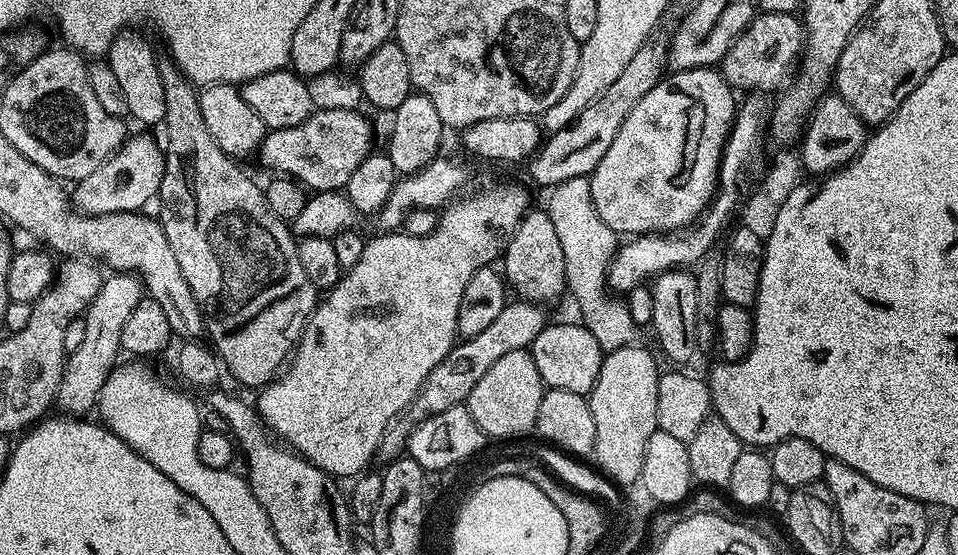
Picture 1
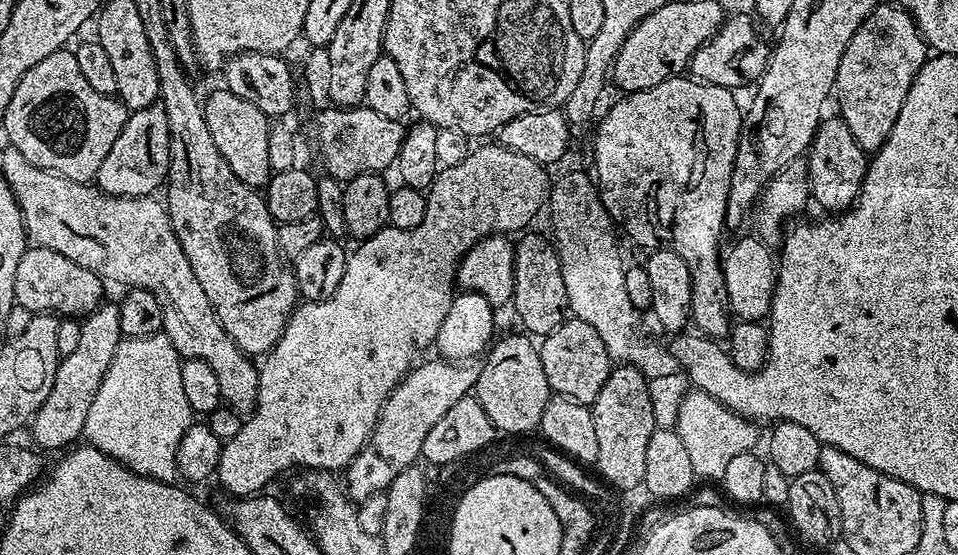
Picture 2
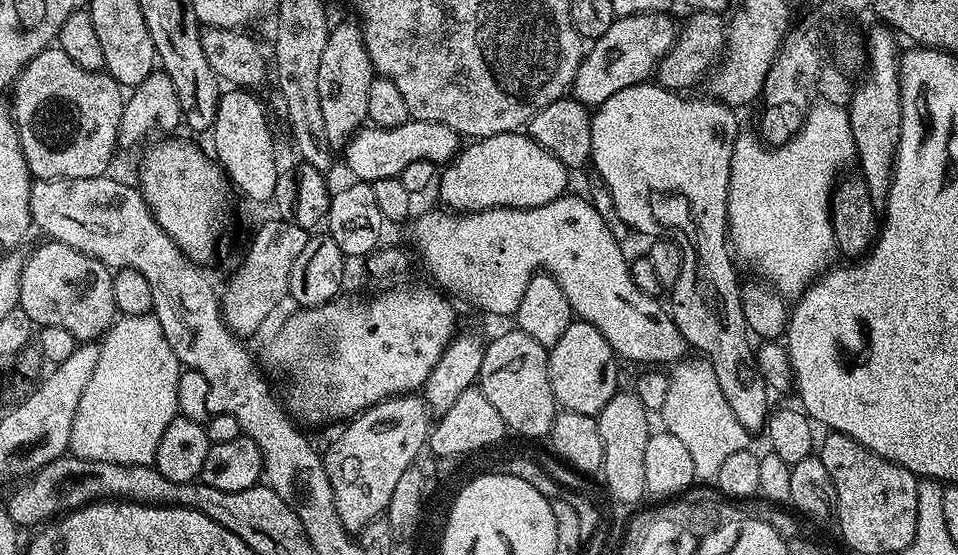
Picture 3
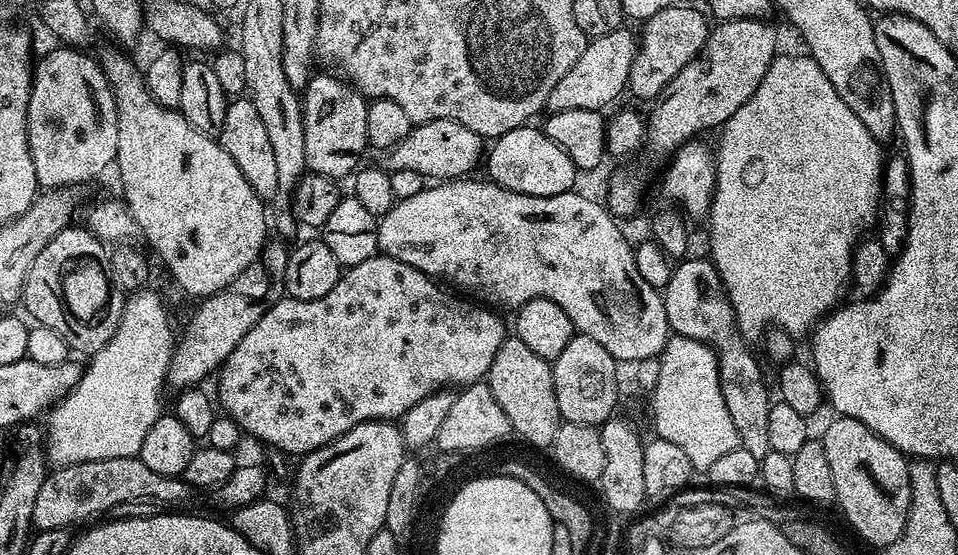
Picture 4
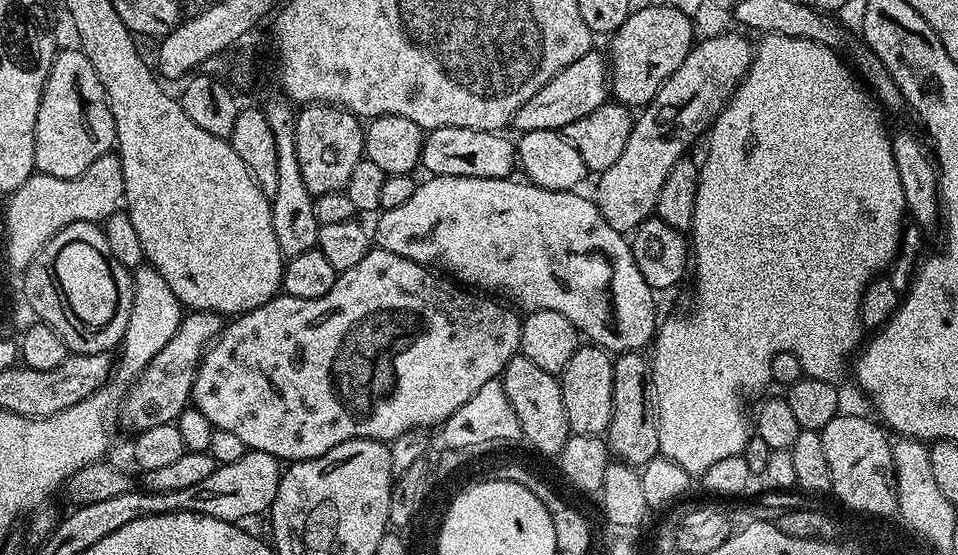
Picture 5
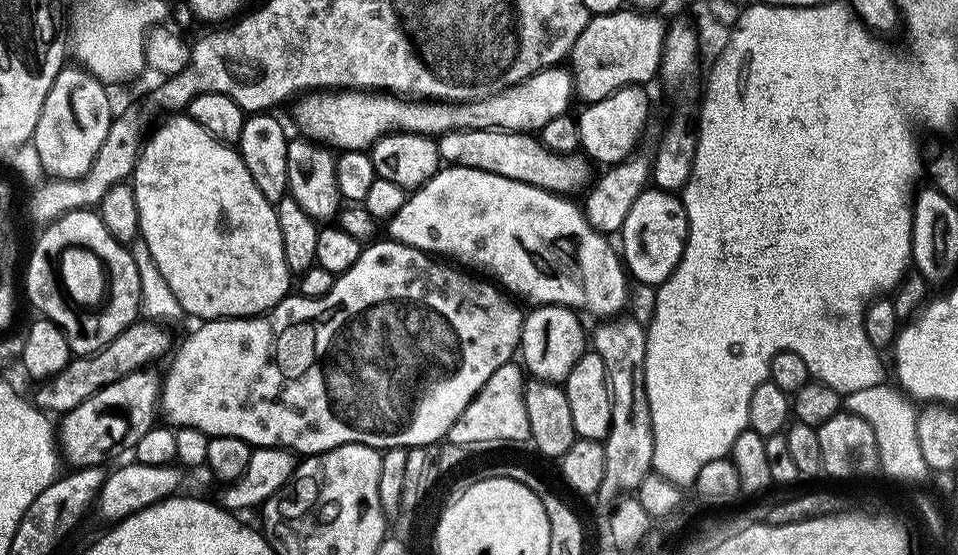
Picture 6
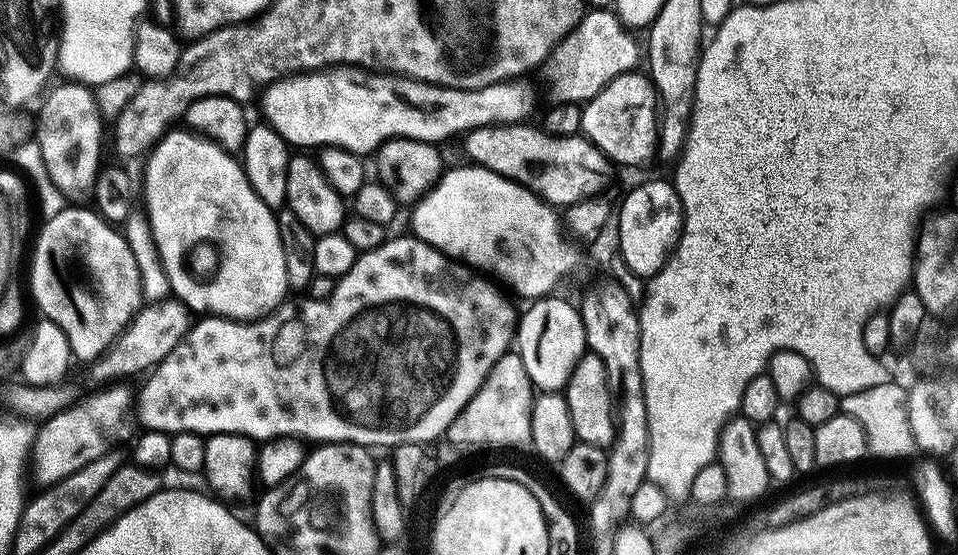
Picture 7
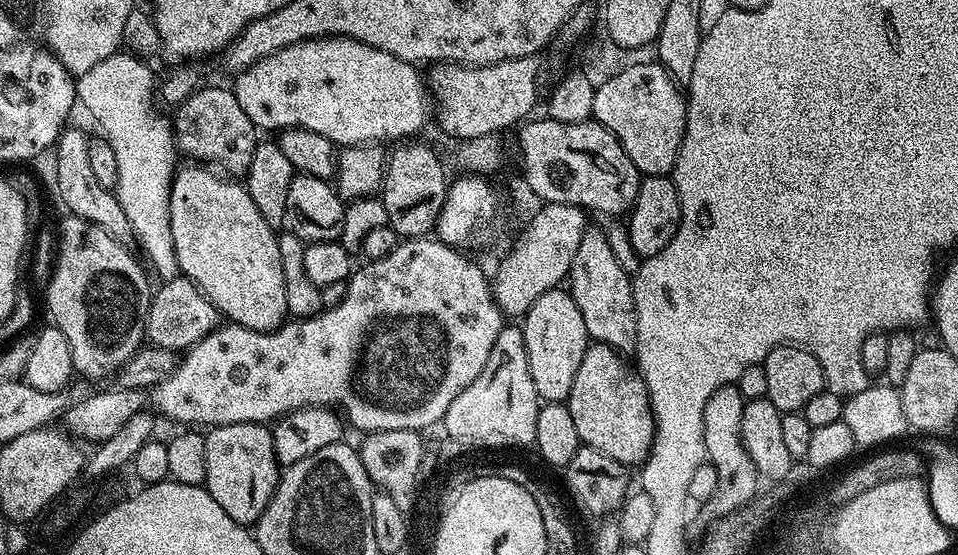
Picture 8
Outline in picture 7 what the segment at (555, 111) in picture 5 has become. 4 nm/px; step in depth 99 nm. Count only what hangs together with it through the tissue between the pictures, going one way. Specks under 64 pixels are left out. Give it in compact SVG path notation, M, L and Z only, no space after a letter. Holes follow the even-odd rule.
M329 66L323 70L305 70L283 76L263 89L259 100L264 107L263 119L290 146L296 147L297 144L300 150L344 148L347 152L372 154L388 140L421 140L440 146L443 140L467 134L473 128L527 121L532 112L532 96L520 83L505 82L473 89L443 88L437 84L427 84L425 80L410 80L399 74L373 74L359 66Z

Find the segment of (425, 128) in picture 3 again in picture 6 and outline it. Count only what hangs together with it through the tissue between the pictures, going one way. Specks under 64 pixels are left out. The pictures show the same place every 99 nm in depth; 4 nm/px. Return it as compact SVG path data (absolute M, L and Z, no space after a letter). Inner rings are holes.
M455 128L453 132L443 133L435 143L441 161L445 165L486 170L502 178L514 178L518 182L544 188L547 192L571 193L571 172L576 168L577 157L572 154L551 152L540 143L539 139L529 133L502 132L498 128L486 130Z

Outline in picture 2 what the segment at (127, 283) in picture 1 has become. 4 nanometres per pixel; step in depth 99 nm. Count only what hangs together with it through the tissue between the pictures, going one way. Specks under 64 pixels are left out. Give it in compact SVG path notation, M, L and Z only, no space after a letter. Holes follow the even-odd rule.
M116 302L108 303L101 303L100 307L80 320L82 334L78 338L78 346L71 354L62 357L54 374L54 386L50 386L46 402L42 402L42 406L30 421L32 436L41 444L41 449L64 450L75 445L83 437L86 414L90 414L90 402L94 402L94 394L98 394L98 386L102 386L102 378L106 378L106 370L122 339L120 305Z

